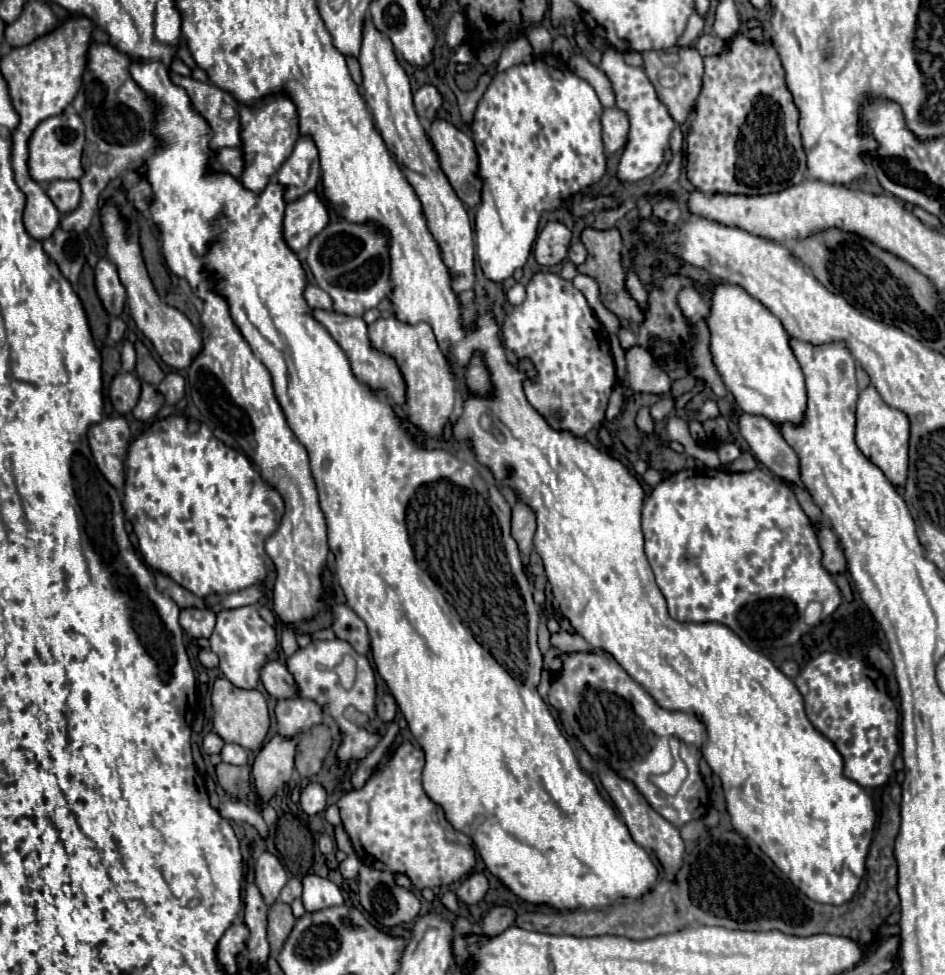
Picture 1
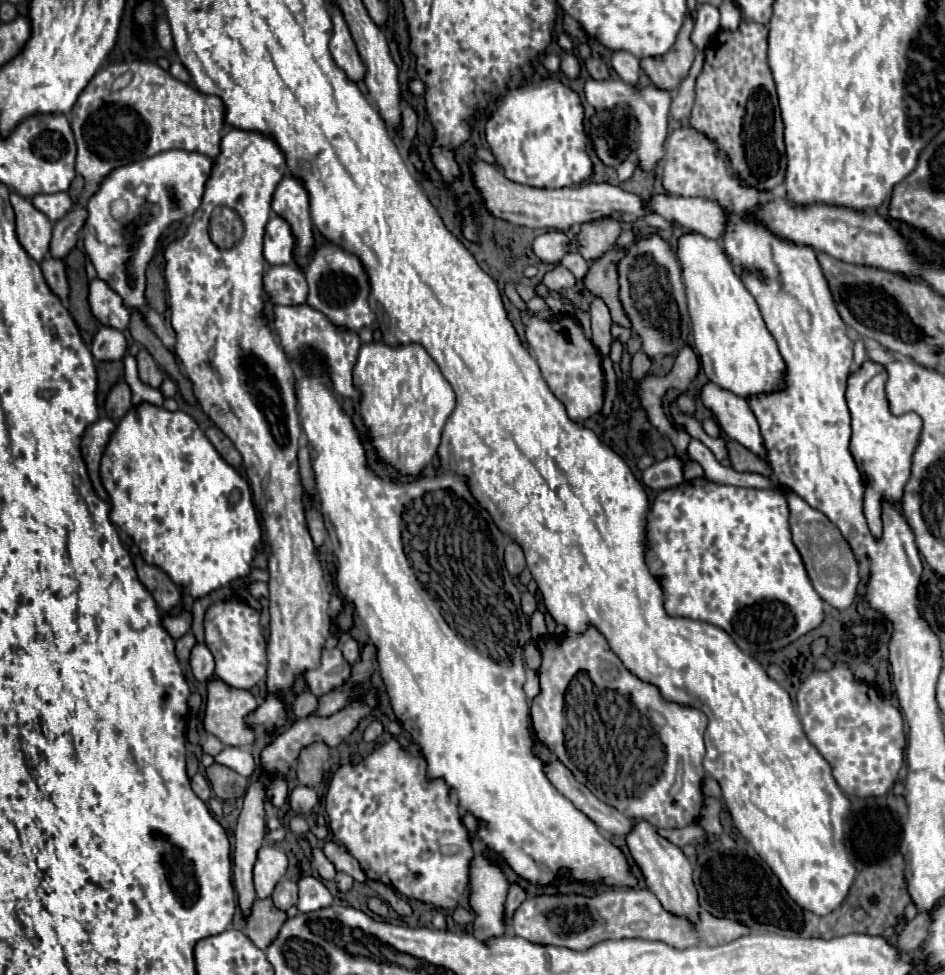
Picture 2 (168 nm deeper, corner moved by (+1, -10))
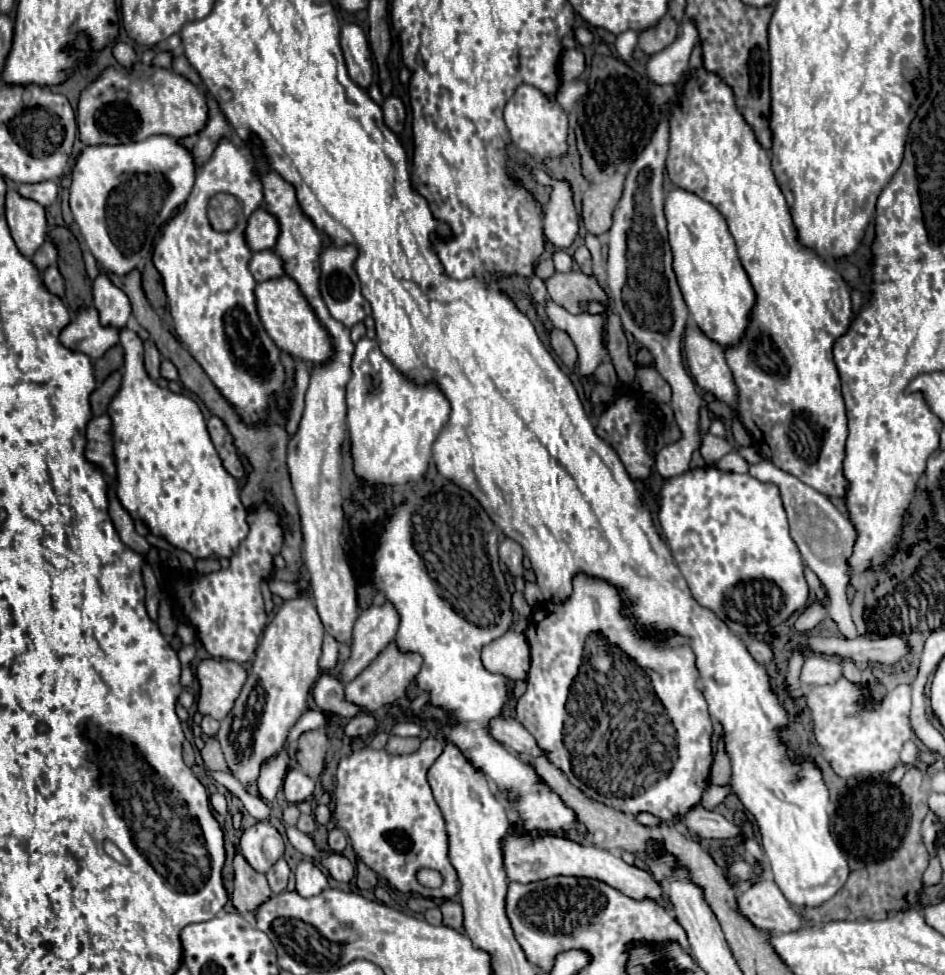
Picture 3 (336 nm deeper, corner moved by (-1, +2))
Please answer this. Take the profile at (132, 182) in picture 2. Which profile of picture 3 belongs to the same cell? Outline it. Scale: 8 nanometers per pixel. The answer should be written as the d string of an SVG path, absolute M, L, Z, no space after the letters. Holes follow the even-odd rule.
M154 135L154 139L146 139L146 143L128 143L126 147L86 147L82 149L80 157L78 157L78 163L74 165L72 169L72 187L70 187L70 209L72 209L72 215L80 227L80 233L86 241L86 245L90 247L92 255L96 257L96 261L110 273L114 275L128 275L130 271L134 269L142 269L142 261L146 255L152 253L152 245L154 245L154 237L156 237L156 231L172 217L172 211L176 211L180 205L186 203L188 195L190 195L190 189L194 185L194 177L196 177L196 161L194 161L194 155L184 147L184 143L180 139L170 139L168 135Z

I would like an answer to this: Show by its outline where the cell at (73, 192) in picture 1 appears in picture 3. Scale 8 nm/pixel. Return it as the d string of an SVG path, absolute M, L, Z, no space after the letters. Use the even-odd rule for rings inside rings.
M44 181L44 183L34 183L34 185L20 185L18 187L22 197L34 199L44 207L50 207L58 199L58 183L54 181Z

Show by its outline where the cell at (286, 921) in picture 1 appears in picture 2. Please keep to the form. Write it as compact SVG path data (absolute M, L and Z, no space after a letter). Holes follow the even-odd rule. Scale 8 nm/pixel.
M256 899L252 905L252 915L244 917L244 931L256 947L266 949L278 935L284 921L286 913L274 907L272 899Z

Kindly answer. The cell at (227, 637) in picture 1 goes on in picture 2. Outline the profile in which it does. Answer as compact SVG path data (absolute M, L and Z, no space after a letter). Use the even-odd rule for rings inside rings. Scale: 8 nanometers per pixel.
M236 597L210 605L204 615L204 633L206 647L216 661L214 675L224 683L238 689L252 689L266 677L266 641L260 627L260 613L254 607Z

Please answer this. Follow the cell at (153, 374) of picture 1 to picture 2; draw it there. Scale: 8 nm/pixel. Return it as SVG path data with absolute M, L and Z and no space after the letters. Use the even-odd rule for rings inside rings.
M140 349L140 353L136 355L136 361L138 361L138 375L140 375L140 381L150 385L150 387L160 387L162 385L162 371L158 369L156 361L152 359L152 355L146 351L146 349Z

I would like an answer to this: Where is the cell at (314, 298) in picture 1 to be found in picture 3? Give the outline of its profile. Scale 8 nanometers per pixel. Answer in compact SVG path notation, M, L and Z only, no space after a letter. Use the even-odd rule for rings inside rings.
M258 251L254 253L254 263L250 263L250 271L258 283L280 279L286 275L284 261L274 251Z

